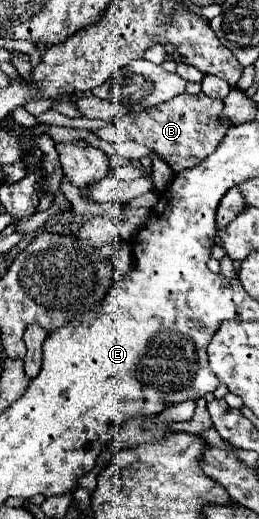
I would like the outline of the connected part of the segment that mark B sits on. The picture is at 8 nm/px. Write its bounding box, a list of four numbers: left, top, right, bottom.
[120,92,234,174]

